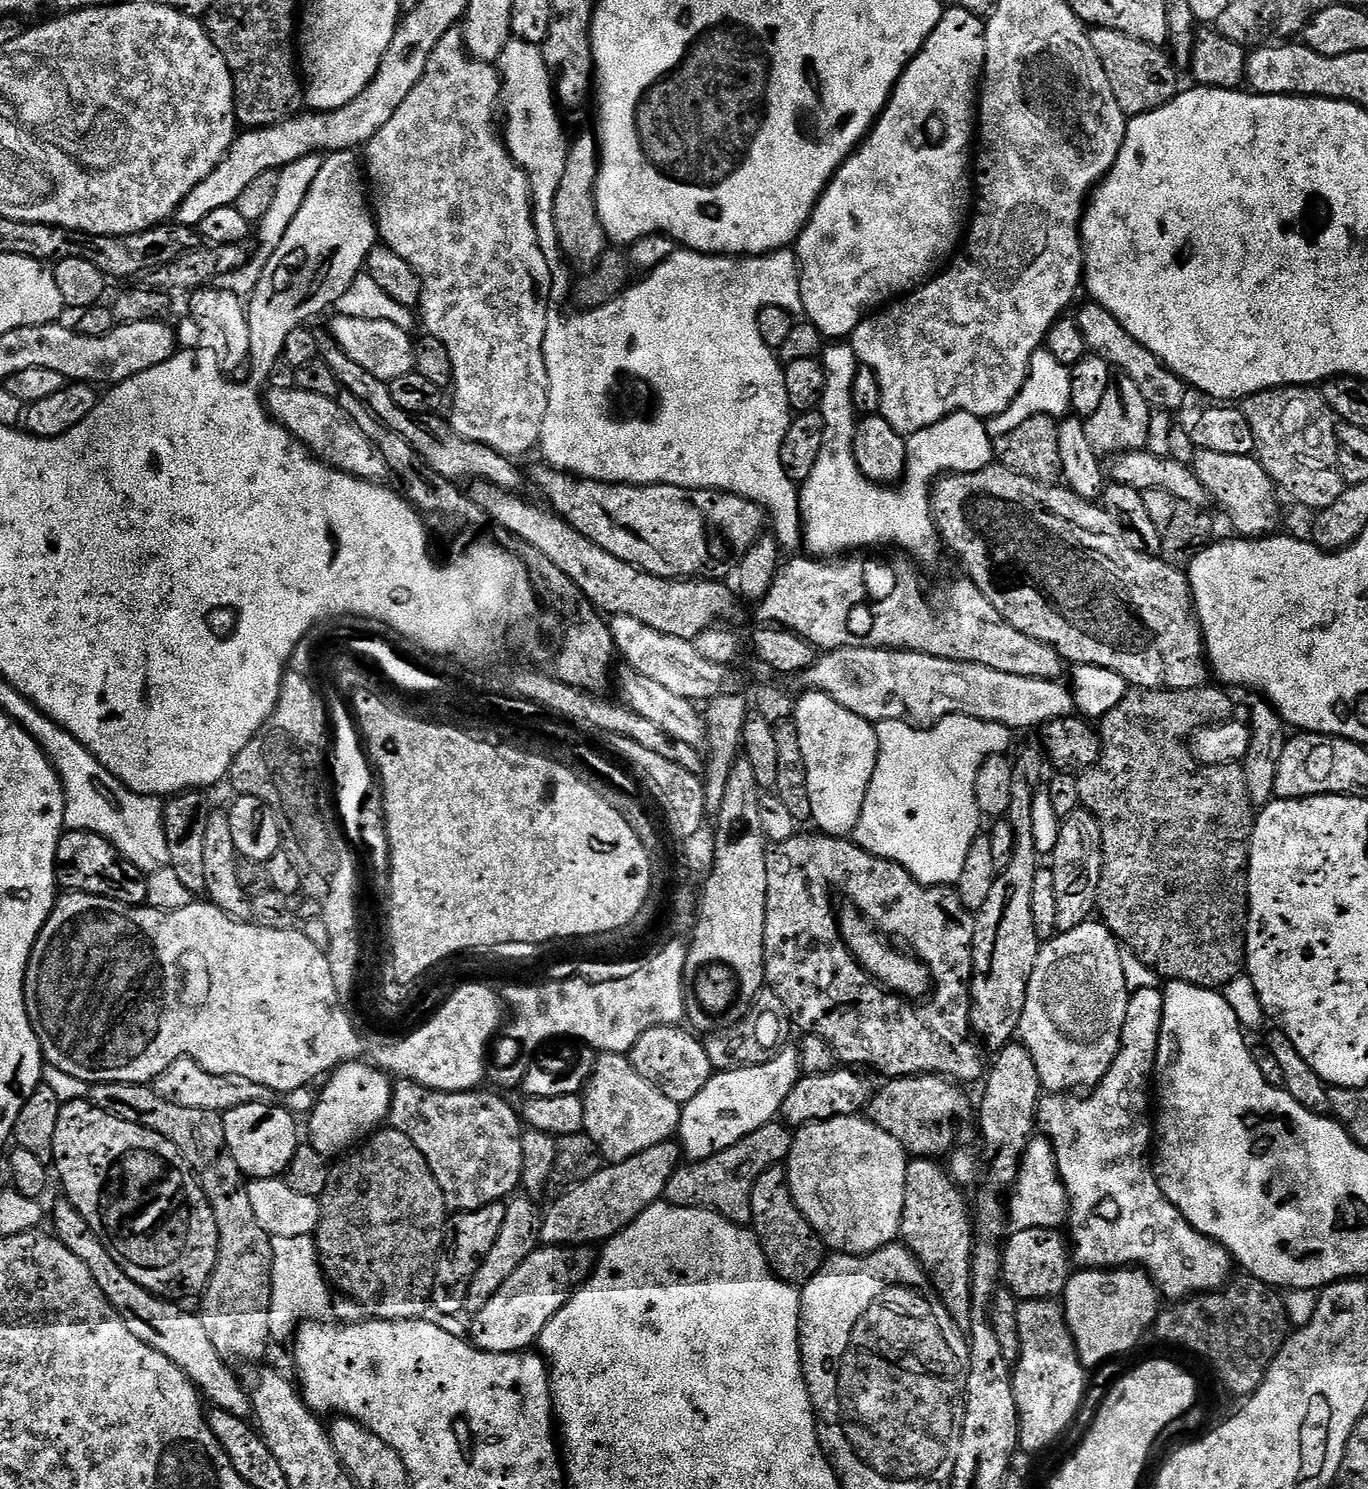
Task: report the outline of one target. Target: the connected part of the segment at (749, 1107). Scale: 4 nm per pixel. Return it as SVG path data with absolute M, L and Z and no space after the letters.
M785 1047L764 1064L716 1072L689 1103L681 1107L678 1143L689 1161L705 1160L722 1150L730 1150L730 1146L742 1142L742 1138L754 1134L754 1130L773 1123L780 1116L786 1094L794 1090L802 1075L801 1053L792 1048Z

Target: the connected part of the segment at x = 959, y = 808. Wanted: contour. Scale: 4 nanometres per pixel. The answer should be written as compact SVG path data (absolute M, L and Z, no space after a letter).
M964 716L943 717L936 725L926 730L912 727L902 720L882 721L875 725L875 730L878 738L878 762L874 766L874 774L870 778L870 786L866 790L866 802L862 806L862 814L858 818L858 826L854 833L855 843L859 844L861 848L865 848L872 856L881 856L887 860L893 860L898 866L905 868L920 884L955 886L959 881L959 875L962 874L966 856L970 853L970 846L982 832L982 828L980 828L982 815L978 802L975 801L975 779L978 778L979 768L991 756L998 756L1008 752L1008 743L1014 737L1013 730L1007 728L1006 725L1000 725L998 722L982 721L978 718Z

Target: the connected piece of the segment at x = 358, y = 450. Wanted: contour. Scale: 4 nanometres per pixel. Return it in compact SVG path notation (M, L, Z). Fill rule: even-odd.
M276 388L272 393L267 393L266 407L322 463L329 464L340 472L349 472L359 480L380 482L385 479L384 475L389 475L390 471L382 454L339 408L331 395L328 397L320 392L307 392L304 388Z

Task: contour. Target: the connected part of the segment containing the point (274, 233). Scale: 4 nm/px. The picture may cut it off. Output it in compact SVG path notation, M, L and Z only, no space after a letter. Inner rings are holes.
M308 157L306 159L300 159L296 163L290 163L284 169L279 171L279 182L277 193L274 194L273 205L267 210L266 215L260 221L258 221L256 228L258 228L258 246L249 257L246 264L239 267L238 270L229 272L228 274L219 275L218 278L213 280L213 289L226 291L232 295L236 295L241 298L248 298L252 295L258 282L260 282L260 277L264 273L266 264L270 262L271 258L274 257L274 253L278 250L278 247L282 243L284 235L286 235L286 230L290 226L290 222L294 220L314 178L319 171L320 164L315 157Z

